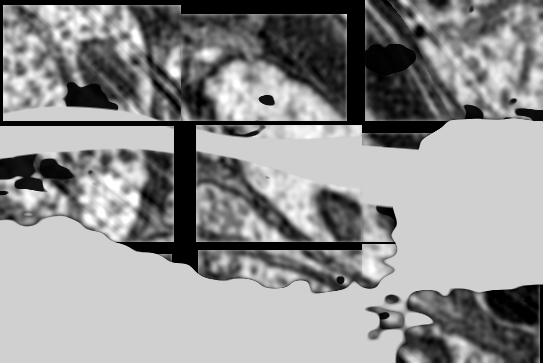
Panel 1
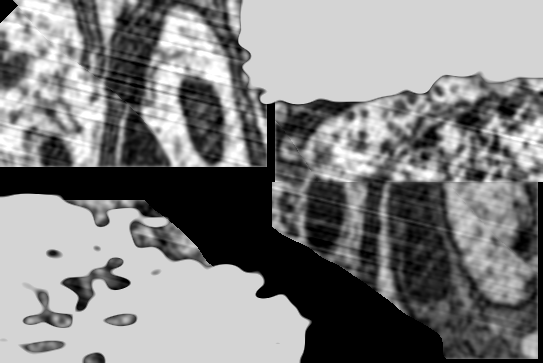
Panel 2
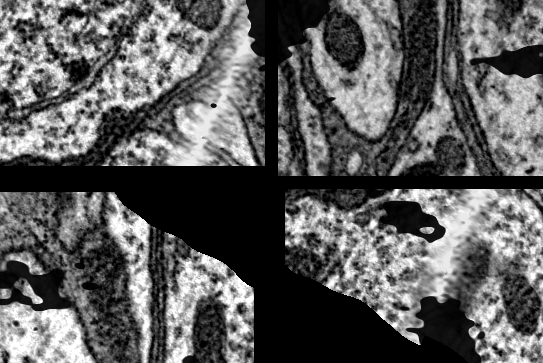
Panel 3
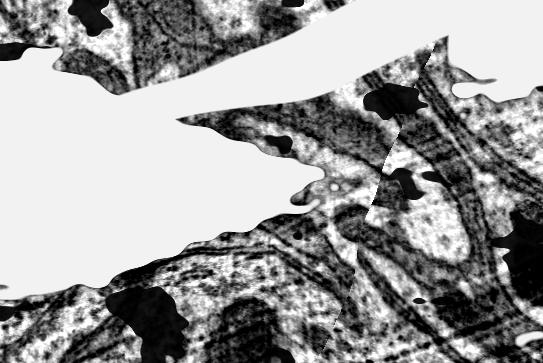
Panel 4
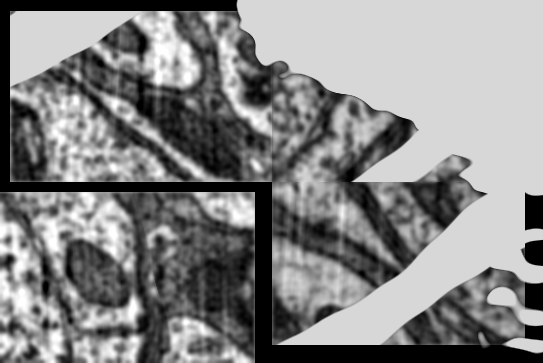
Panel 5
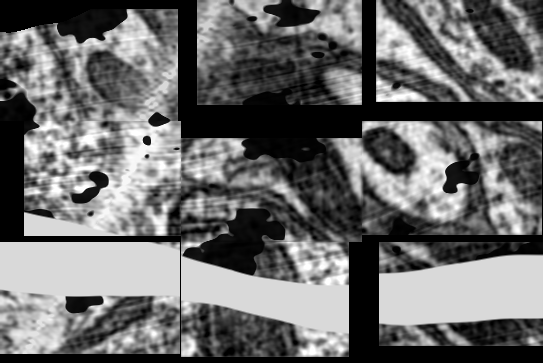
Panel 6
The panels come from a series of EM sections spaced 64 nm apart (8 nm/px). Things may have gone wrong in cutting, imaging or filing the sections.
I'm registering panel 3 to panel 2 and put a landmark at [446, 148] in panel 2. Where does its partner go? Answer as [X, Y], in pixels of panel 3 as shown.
[61, 58]

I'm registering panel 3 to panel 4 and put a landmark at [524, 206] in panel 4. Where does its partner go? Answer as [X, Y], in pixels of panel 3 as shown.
[452, 144]

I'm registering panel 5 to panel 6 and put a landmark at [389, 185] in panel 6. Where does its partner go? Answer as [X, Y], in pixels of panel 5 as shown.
[132, 64]

